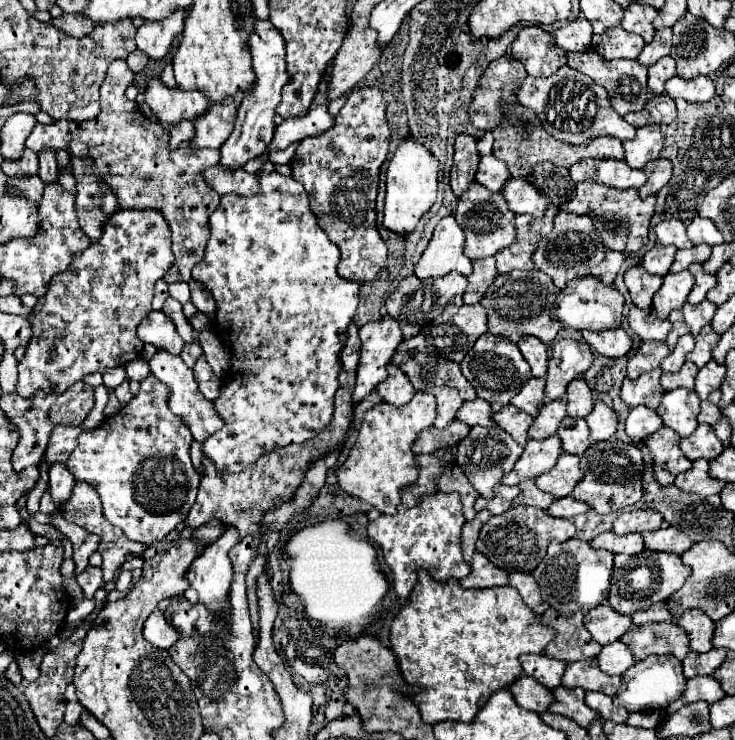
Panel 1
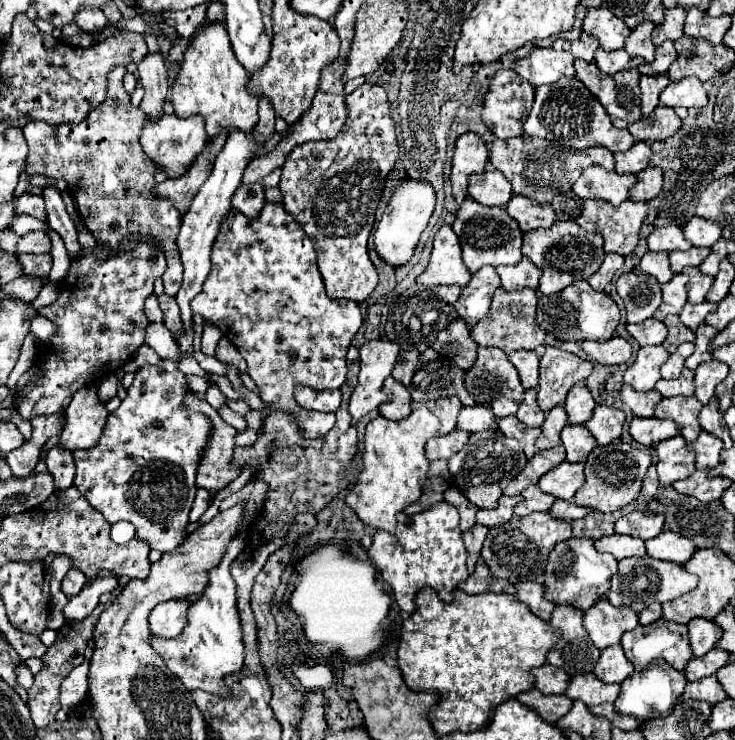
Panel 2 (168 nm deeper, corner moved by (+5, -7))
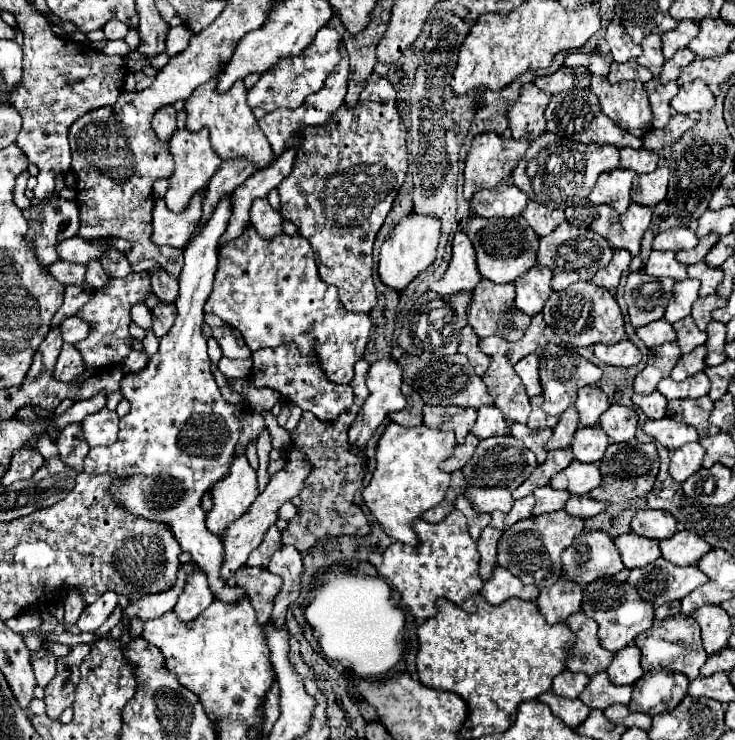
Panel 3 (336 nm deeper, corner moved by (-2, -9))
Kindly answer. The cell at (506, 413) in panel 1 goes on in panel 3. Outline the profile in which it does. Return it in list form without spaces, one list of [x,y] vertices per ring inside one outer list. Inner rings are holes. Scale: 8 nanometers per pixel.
[[[514,423],[512,425],[512,437],[520,439],[536,455],[538,463],[544,463],[544,459],[546,459],[546,441],[552,437],[552,429],[530,429],[528,425]]]

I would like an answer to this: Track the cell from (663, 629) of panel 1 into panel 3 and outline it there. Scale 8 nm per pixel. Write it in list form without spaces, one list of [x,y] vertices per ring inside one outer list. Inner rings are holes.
[[[672,615],[668,619],[662,621],[654,621],[652,629],[648,629],[648,633],[640,633],[640,637],[636,637],[636,645],[642,651],[642,669],[650,671],[650,669],[670,669],[670,671],[680,671],[684,673],[688,679],[696,679],[700,677],[700,669],[706,663],[708,655],[702,647],[702,639],[700,639],[700,627],[696,625],[696,621],[692,621],[692,617],[686,615]]]

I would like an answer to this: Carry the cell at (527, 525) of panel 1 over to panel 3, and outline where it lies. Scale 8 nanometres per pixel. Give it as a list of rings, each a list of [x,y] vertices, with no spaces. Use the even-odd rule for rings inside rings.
[[[554,511],[538,517],[528,517],[508,531],[502,533],[498,541],[498,565],[512,571],[526,585],[534,583],[536,587],[550,587],[562,577],[560,553],[584,531],[584,519],[572,517],[566,511]]]

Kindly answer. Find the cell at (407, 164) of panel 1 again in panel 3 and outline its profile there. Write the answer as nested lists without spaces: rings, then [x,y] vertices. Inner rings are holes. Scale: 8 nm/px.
[[[412,213],[406,219],[402,219],[380,249],[380,261],[378,261],[380,281],[388,289],[394,289],[398,293],[404,291],[414,281],[416,275],[420,275],[436,261],[438,239],[440,239],[440,221],[436,221],[434,217],[420,217]]]

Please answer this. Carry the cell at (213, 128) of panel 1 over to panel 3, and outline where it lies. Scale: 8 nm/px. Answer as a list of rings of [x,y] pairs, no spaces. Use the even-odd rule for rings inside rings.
[[[200,191],[196,197],[192,197],[190,207],[184,209],[184,213],[172,213],[166,205],[164,199],[158,197],[154,203],[154,217],[152,217],[152,243],[154,245],[170,245],[170,247],[184,247],[196,229],[200,221],[200,201],[202,201]]]

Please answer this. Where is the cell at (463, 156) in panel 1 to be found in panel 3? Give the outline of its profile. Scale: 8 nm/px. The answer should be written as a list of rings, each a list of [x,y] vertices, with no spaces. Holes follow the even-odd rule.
[[[480,133],[472,141],[472,149],[466,157],[466,169],[464,169],[464,197],[470,199],[480,189],[494,189],[498,183],[508,179],[516,165],[524,159],[526,151],[530,147],[530,139],[504,139],[498,133]]]

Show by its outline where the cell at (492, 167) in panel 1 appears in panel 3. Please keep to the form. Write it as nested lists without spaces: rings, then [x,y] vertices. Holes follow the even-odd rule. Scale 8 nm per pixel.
[[[502,183],[498,189],[478,191],[470,203],[478,217],[518,217],[528,203],[528,195],[516,185]]]

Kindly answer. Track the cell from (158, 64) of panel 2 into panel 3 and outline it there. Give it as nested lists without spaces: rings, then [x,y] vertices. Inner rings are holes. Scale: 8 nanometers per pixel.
[[[164,107],[164,109],[158,109],[154,113],[154,119],[152,119],[152,129],[156,133],[156,137],[168,145],[170,137],[174,135],[176,131],[176,109],[174,107]]]

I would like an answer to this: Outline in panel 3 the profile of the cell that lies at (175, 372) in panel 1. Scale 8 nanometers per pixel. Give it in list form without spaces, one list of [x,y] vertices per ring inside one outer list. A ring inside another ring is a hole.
[[[244,455],[234,457],[228,477],[212,487],[212,495],[214,509],[208,513],[206,525],[212,533],[224,535],[226,527],[240,519],[258,497],[256,471]]]

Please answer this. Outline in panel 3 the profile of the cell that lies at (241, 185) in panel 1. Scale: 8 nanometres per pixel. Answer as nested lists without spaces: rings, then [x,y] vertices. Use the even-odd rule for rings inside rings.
[[[266,199],[254,201],[252,203],[252,211],[250,211],[250,223],[256,229],[256,233],[264,239],[274,239],[278,235],[284,233],[282,229],[282,215],[270,207],[270,203]]]

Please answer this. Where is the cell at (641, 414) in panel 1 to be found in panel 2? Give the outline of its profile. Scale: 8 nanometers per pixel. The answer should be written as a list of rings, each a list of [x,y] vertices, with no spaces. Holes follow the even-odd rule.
[[[633,417],[631,425],[629,425],[629,433],[631,437],[647,447],[657,445],[663,439],[669,439],[673,435],[677,435],[677,425],[671,419],[657,419],[657,417]]]

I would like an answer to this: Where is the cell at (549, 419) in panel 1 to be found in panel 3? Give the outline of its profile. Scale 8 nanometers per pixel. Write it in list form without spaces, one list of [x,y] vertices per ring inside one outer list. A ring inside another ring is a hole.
[[[572,407],[560,415],[560,421],[554,427],[554,437],[546,443],[546,449],[568,449],[576,429],[578,429],[578,411],[576,407]]]

